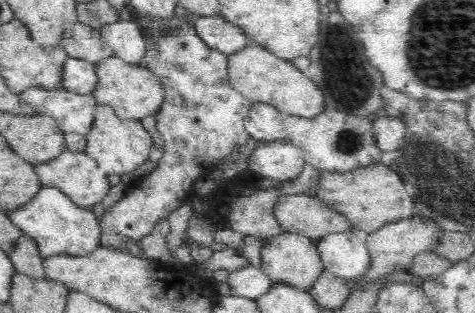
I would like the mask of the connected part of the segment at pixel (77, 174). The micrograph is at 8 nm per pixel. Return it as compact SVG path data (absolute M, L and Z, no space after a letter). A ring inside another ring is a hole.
M66 148L57 158L36 164L34 169L43 186L53 185L60 188L75 204L83 208L91 208L102 201L111 188L108 184L111 169L107 164L99 164L99 160L87 156L85 150L71 151Z

